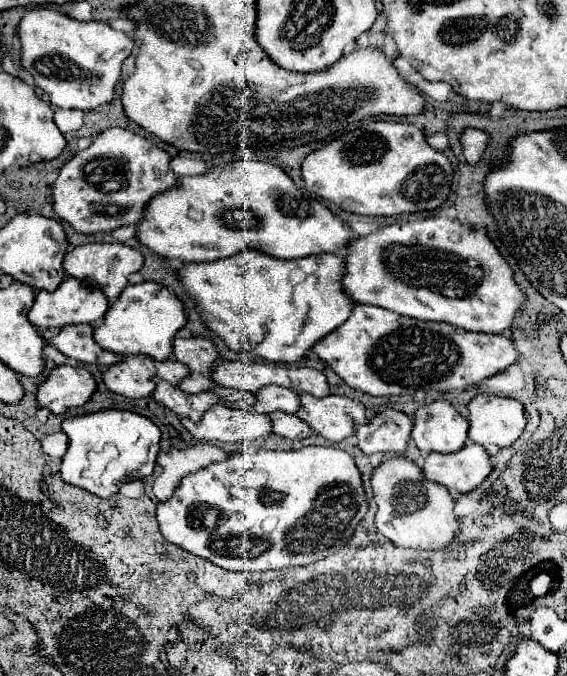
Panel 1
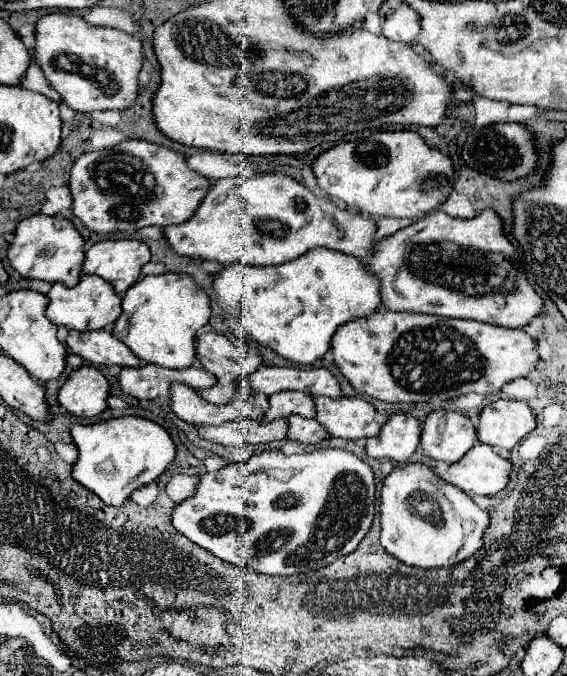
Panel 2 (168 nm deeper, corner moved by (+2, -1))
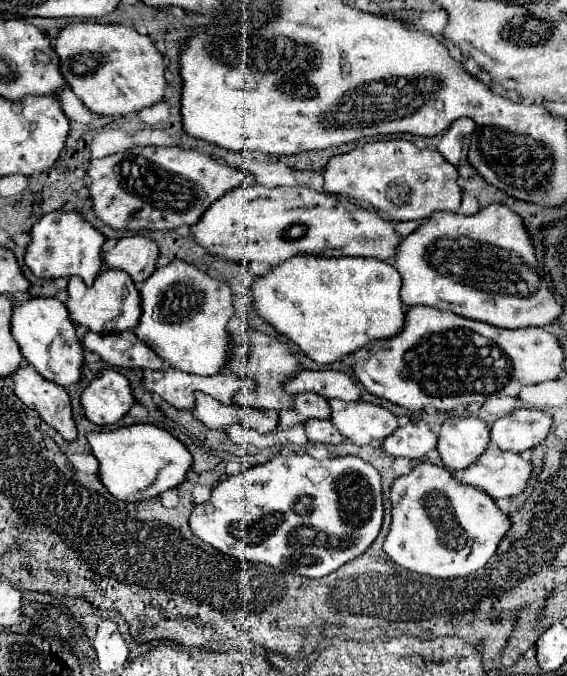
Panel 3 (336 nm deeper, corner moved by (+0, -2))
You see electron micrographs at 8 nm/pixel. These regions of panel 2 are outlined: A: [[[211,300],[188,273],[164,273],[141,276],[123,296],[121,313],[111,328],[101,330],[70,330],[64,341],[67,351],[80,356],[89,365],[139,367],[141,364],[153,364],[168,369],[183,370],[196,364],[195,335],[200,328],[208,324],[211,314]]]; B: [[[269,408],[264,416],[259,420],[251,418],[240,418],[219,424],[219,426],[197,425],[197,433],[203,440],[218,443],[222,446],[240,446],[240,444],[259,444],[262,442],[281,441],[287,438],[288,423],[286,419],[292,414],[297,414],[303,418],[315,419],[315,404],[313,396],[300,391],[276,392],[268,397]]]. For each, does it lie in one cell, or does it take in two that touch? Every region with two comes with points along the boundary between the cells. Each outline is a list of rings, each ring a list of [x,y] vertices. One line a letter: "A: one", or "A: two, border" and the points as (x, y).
A: two, border (110, 328), (110, 332), (142, 363)
B: two, border (285, 419), (276, 418), (267, 422), (258, 420)

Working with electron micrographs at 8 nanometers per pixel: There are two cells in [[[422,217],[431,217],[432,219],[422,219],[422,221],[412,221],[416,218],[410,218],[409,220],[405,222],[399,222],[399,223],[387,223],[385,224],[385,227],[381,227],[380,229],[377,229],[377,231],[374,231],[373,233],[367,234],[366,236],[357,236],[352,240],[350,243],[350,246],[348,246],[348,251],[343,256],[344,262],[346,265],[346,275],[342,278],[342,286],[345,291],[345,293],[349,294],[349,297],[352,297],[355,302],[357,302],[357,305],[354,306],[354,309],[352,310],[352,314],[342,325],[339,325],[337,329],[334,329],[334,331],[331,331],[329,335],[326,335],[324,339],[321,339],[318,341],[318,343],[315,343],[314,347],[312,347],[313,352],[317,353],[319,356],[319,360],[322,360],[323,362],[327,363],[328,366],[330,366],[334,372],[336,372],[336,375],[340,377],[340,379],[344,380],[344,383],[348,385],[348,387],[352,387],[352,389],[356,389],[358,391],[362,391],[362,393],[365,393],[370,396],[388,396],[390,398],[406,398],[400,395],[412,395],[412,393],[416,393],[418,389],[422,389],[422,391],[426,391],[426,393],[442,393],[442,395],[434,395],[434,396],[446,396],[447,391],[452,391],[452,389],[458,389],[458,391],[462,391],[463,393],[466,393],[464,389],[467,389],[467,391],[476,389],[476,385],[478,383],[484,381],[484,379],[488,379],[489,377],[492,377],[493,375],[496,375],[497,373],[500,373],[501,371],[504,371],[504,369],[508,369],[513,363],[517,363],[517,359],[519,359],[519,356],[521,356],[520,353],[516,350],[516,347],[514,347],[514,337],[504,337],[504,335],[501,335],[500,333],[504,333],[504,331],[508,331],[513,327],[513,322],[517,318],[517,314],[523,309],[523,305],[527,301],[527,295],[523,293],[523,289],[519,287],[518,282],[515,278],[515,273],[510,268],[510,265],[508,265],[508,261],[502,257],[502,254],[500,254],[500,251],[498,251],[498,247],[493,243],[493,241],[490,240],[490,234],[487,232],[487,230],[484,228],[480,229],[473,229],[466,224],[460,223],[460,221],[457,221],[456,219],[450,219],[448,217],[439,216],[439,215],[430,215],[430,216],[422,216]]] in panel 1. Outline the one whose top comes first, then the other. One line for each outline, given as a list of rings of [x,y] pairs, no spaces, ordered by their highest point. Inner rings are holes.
[[[430,215],[422,217],[431,217],[432,219],[412,221],[416,218],[410,218],[401,223],[387,223],[385,227],[381,227],[373,233],[354,238],[350,246],[348,246],[348,251],[343,256],[347,271],[346,275],[342,278],[342,286],[345,293],[349,294],[349,297],[352,297],[357,303],[382,307],[387,309],[387,311],[394,311],[394,313],[398,313],[398,315],[404,315],[412,319],[451,323],[451,325],[456,325],[456,327],[478,333],[500,334],[510,330],[511,327],[513,327],[513,322],[517,318],[517,314],[523,309],[523,305],[527,301],[527,295],[525,295],[523,289],[519,287],[515,273],[510,268],[510,265],[508,265],[508,261],[502,257],[502,254],[498,251],[498,247],[490,240],[491,237],[487,230],[485,228],[473,229],[466,224],[460,223],[460,221],[456,219],[450,219],[444,216]]]
[[[357,303],[352,310],[352,314],[342,325],[339,325],[337,329],[331,331],[329,335],[326,335],[324,339],[315,343],[314,347],[312,347],[313,352],[317,353],[319,356],[319,360],[327,363],[336,375],[340,377],[340,379],[344,380],[344,383],[348,385],[348,387],[352,387],[352,389],[356,389],[358,391],[362,391],[370,396],[388,396],[390,398],[406,398],[400,395],[412,395],[412,393],[416,393],[418,389],[422,389],[422,391],[426,391],[426,393],[442,393],[442,395],[434,395],[434,396],[446,396],[447,391],[452,391],[452,389],[458,389],[458,391],[462,391],[466,393],[464,389],[467,391],[476,389],[476,385],[478,383],[484,381],[484,379],[488,379],[504,369],[508,369],[513,363],[517,363],[517,359],[521,356],[520,353],[514,347],[514,337],[504,337],[501,334],[495,333],[478,333],[475,331],[468,331],[467,329],[462,329],[461,327],[456,327],[456,325],[451,325],[451,323],[443,323],[443,322],[435,322],[435,321],[423,321],[419,319],[412,319],[410,317],[406,317],[404,315],[398,315],[398,313],[394,313],[394,311],[387,311],[382,307],[377,307],[375,305],[368,305],[363,303]]]

